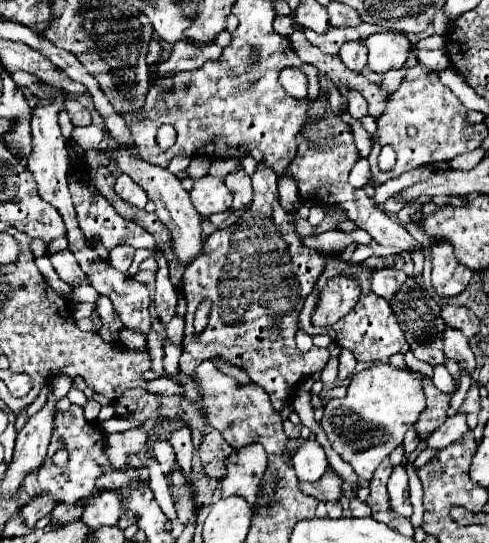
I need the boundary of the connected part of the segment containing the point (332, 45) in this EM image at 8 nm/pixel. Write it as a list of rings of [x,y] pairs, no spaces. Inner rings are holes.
[[[330,26],[324,34],[318,34],[314,30],[304,30],[306,40],[312,46],[318,46],[326,54],[338,54],[338,48],[346,40],[360,40],[360,34],[354,28],[334,28]]]

